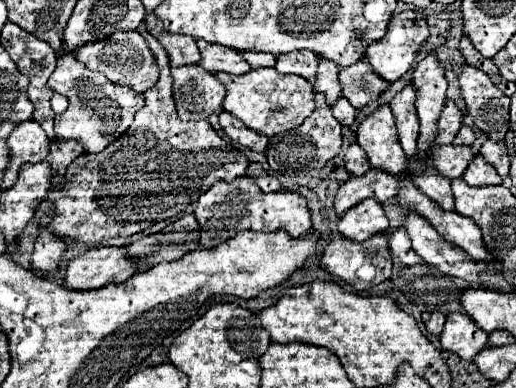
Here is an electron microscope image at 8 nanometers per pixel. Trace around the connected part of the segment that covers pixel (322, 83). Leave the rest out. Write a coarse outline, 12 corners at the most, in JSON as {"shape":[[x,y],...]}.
{"shape":[[319,56],[313,90],[329,104],[341,96],[339,64]]}

